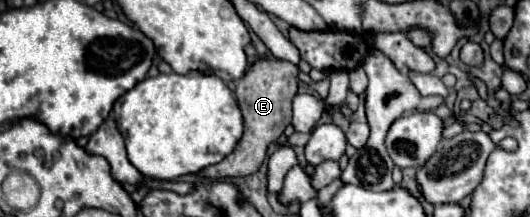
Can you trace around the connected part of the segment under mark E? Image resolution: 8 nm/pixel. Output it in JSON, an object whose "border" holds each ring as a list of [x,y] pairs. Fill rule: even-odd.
{"border":[[[259,58],[257,62],[251,64],[251,68],[245,72],[245,76],[237,82],[235,88],[235,96],[245,118],[243,138],[237,142],[235,150],[229,156],[225,156],[219,164],[201,170],[201,176],[215,180],[223,176],[247,176],[257,172],[267,154],[267,146],[275,142],[291,124],[291,100],[297,94],[299,86],[297,74],[299,74],[297,64],[279,58]]]}

